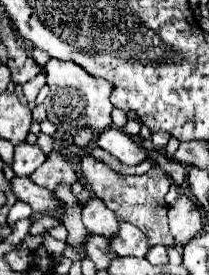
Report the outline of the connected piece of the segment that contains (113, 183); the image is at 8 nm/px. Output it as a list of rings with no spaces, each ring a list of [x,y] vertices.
[[[90,155],[82,157],[82,175],[86,185],[92,189],[94,195],[98,195],[118,217],[118,221],[128,221],[132,225],[136,225],[148,239],[148,247],[154,245],[164,245],[164,247],[172,247],[174,245],[174,237],[170,235],[168,229],[168,221],[166,221],[166,213],[168,213],[168,205],[164,201],[168,189],[170,189],[170,179],[166,177],[166,173],[160,167],[152,167],[146,175],[118,175],[116,171],[112,171],[110,167],[106,167],[104,163],[96,161]]]

